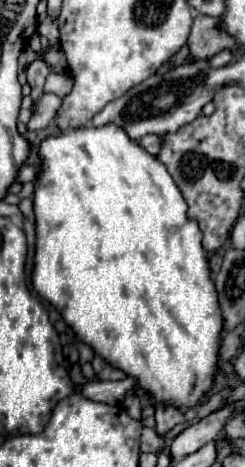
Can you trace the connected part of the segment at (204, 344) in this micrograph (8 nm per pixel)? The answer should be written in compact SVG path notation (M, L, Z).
M113 123L45 137L39 159L41 171L33 191L37 237L33 289L61 311L83 343L113 367L137 377L157 401L183 409L199 405L217 371L223 317L209 277L207 253L201 247L203 235L187 217L187 203L167 167Z

